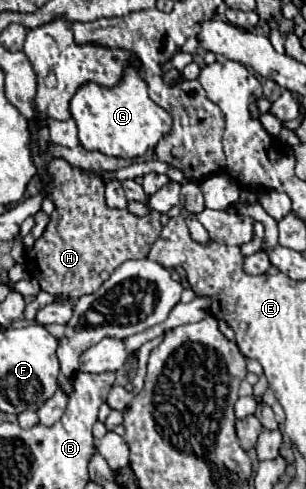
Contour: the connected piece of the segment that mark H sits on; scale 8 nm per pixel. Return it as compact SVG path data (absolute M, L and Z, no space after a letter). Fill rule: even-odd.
M51 157L41 183L55 211L49 217L43 237L25 253L25 267L29 275L39 279L41 289L47 293L63 293L71 301L95 293L121 263L147 257L151 245L159 239L163 229L159 213L151 211L145 217L137 217L127 209L107 207L101 173L83 173L83 169L71 169L67 161Z

